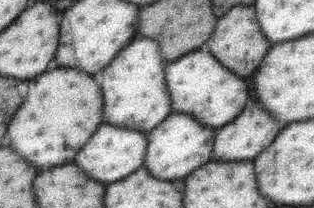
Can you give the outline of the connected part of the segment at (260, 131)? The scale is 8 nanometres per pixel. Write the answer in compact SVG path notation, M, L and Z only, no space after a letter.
M248 100L244 110L242 110L233 122L216 130L213 160L222 160L224 162L234 160L253 161L264 148L268 148L268 146L274 142L276 134L279 133L278 130L280 130L280 128L278 128L277 118L274 118L272 114L266 112L264 106L256 104L254 100Z

